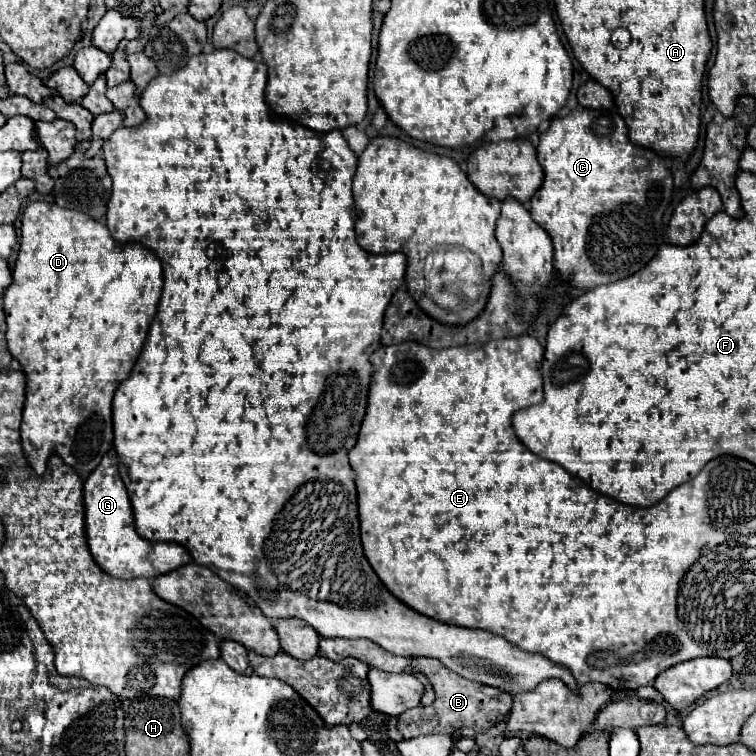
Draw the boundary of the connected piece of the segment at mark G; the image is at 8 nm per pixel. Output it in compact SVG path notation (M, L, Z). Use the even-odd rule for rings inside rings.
M110 449L106 457L102 457L102 463L86 479L84 507L86 507L86 539L90 553L98 563L98 567L108 575L118 579L134 579L134 577L154 579L192 561L182 545L152 543L136 533L132 505L126 487L118 475L118 457L114 449Z

